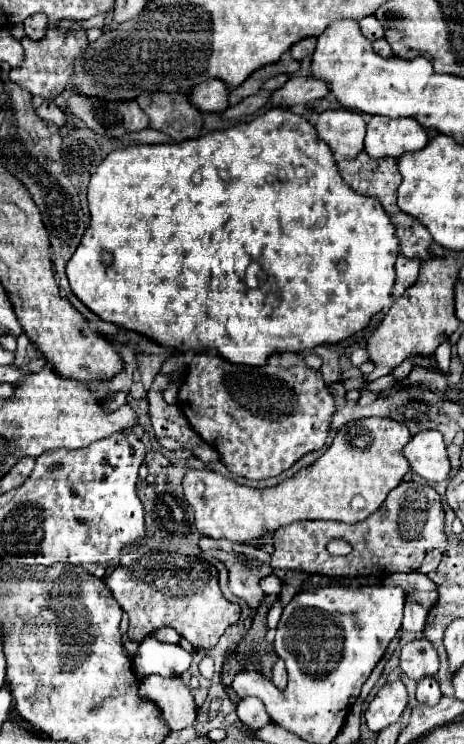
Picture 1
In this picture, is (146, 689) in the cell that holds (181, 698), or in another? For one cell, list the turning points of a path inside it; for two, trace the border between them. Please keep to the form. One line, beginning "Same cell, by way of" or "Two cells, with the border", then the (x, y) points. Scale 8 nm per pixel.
Same cell, by way of (164, 694)

